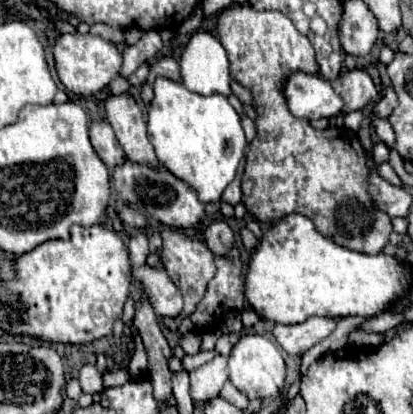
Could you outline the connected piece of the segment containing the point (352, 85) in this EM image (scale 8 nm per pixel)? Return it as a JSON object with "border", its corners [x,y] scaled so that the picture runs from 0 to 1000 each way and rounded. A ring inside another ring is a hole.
{"border":[[[855,167],[855,171],[835,171],[831,181],[821,181],[811,196],[801,196],[811,225],[831,239],[831,273],[845,268],[864,268],[874,263],[889,244],[908,239],[918,225],[898,196],[898,186],[889,181],[889,171],[879,167]]]}

